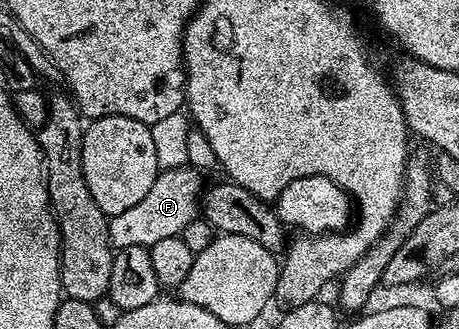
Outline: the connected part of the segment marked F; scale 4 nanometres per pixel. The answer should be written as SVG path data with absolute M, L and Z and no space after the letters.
M167 168L159 171L156 182L152 182L152 190L136 206L124 210L124 214L109 217L110 242L115 249L124 246L152 247L163 238L181 236L188 222L199 219L200 201L204 195L203 173L196 168Z

